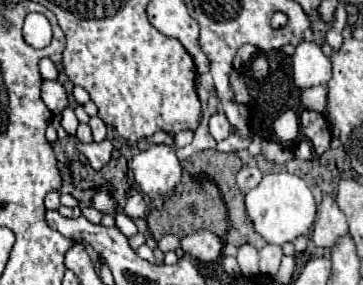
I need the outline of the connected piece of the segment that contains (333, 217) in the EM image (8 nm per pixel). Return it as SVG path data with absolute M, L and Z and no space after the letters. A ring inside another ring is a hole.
M323 193L321 205L317 209L317 219L313 227L313 243L317 247L331 247L339 233L347 233L347 221L343 211L337 207L333 195Z

